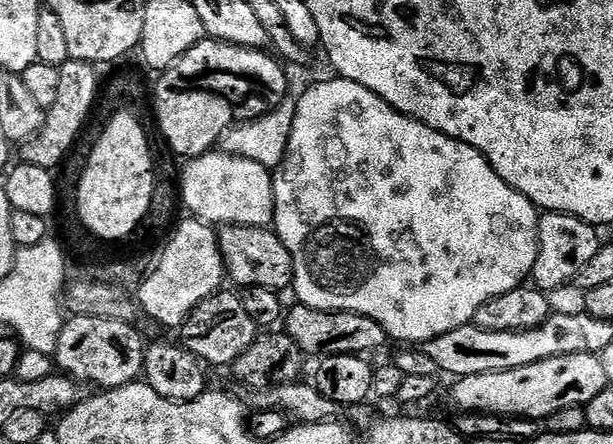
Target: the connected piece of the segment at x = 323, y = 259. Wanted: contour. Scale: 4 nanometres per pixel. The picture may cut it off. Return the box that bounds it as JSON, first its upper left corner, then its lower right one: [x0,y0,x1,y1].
[273,75,540,343]

